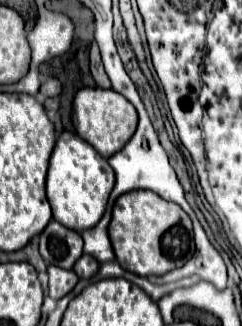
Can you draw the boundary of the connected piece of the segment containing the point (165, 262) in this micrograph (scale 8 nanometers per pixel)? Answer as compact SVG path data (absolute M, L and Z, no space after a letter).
M134 190L116 200L110 222L110 240L120 266L138 276L162 276L184 266L194 254L190 216L178 204L168 202L150 190Z

